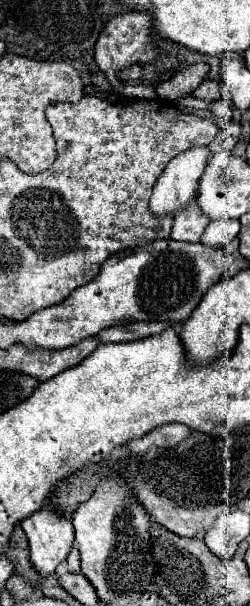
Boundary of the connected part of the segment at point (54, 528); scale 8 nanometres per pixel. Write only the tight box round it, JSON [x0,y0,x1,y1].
[22,510,74,576]

